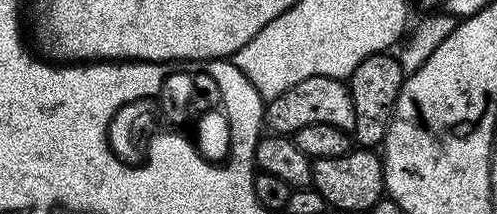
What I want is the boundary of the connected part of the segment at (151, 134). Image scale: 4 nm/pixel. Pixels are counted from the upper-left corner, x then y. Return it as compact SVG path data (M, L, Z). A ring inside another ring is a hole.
M211 60L159 62L159 84L155 84L155 88L147 88L147 92L123 100L119 108L111 108L111 116L107 116L107 124L103 124L103 148L111 152L115 164L139 172L139 168L151 164L151 144L155 144L159 136L175 136L175 140L183 140L183 144L199 156L199 164L221 164L225 148L219 145L215 132L227 132L227 115L223 88L219 88L219 76L211 72Z

